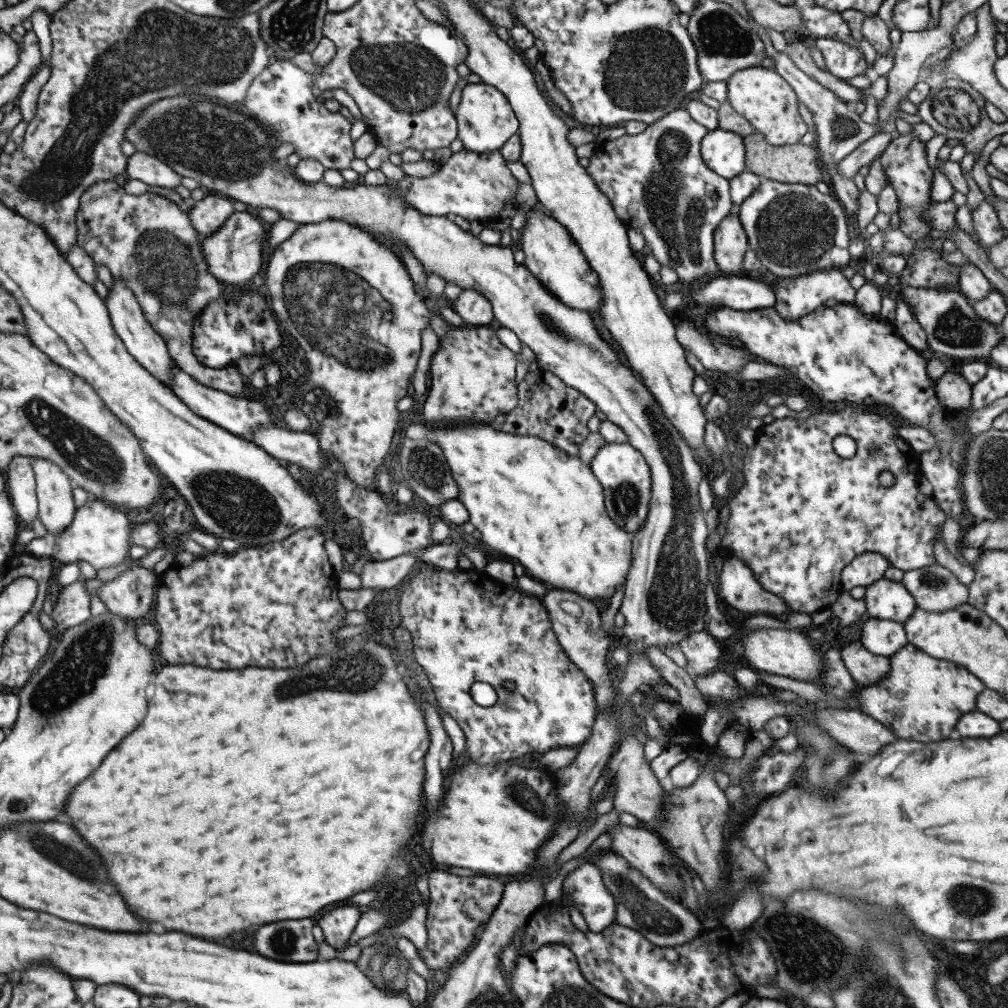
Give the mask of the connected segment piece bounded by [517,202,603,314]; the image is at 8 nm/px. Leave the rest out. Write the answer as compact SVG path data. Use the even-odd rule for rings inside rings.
M539 202L526 212L526 225L520 232L521 240L517 248L524 251L525 261L523 263L528 267L528 270L554 296L557 296L562 304L589 314L598 313L601 304L603 304L598 275L589 265L588 259L570 232L553 217L550 217L548 211Z

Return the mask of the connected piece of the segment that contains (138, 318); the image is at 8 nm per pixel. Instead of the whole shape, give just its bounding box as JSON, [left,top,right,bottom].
[105,277,174,388]

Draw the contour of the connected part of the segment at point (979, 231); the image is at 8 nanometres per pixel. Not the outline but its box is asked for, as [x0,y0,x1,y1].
[971,200,1004,246]

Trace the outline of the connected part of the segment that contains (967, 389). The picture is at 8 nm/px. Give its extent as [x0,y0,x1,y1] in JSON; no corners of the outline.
[936,371,972,411]

